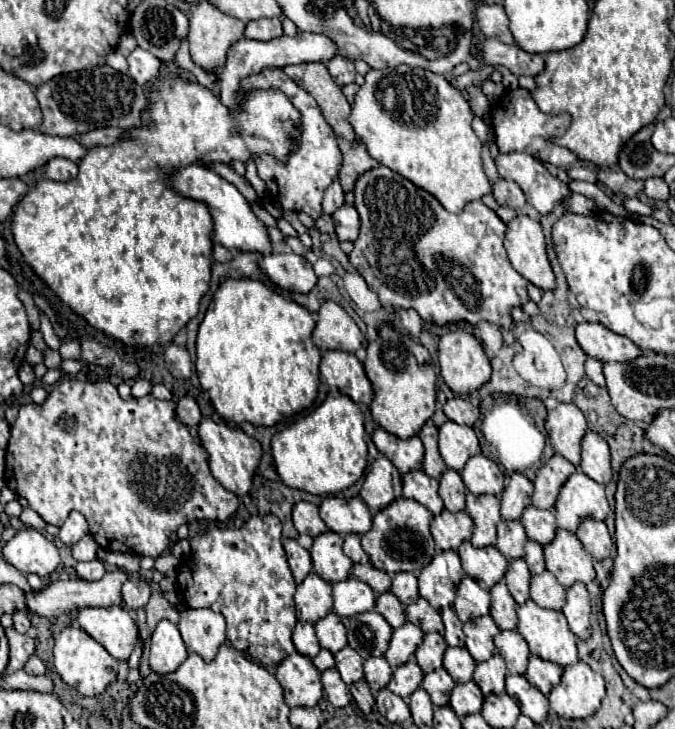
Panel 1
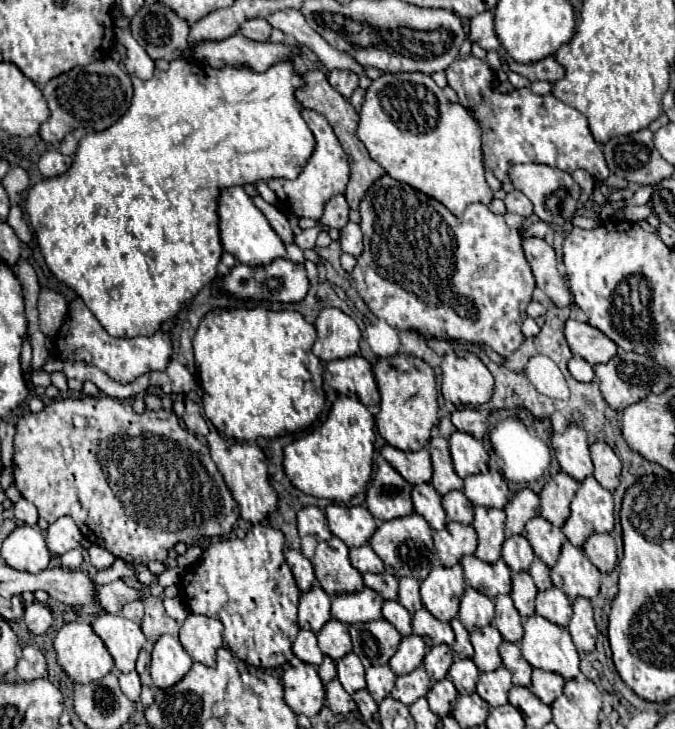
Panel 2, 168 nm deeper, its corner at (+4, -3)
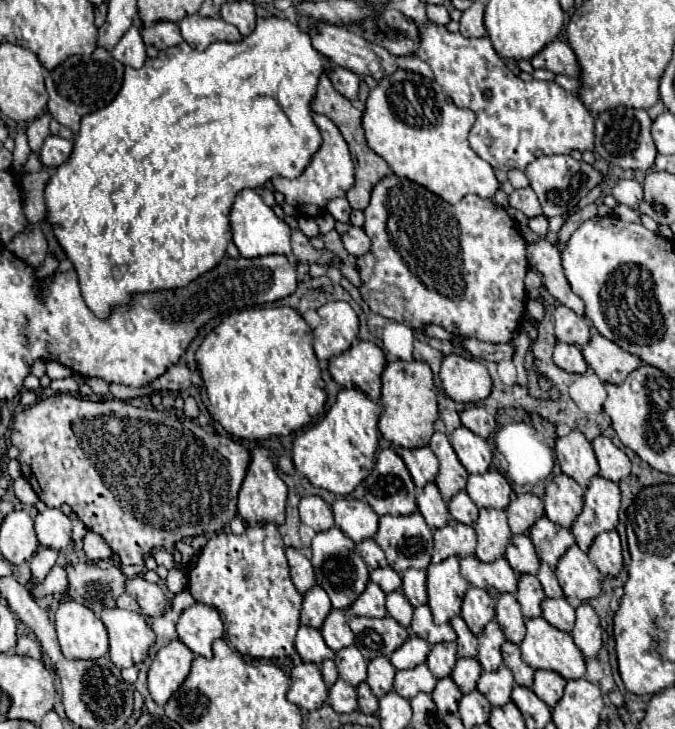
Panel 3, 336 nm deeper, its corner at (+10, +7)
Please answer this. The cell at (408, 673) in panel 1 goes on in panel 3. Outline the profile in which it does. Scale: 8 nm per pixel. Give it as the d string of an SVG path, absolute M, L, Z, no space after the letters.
M419 664L411 670L397 670L395 680L393 680L393 690L403 696L403 698L413 698L417 692L427 692L435 688L437 678L429 672L427 664Z

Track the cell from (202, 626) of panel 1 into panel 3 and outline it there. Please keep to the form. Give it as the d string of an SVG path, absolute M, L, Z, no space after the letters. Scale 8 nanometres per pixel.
M193 604L179 616L179 640L197 656L211 658L213 640L223 636L223 622L219 612L207 604Z

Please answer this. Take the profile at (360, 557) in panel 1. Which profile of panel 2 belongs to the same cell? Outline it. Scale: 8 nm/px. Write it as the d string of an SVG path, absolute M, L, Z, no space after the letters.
M369 544L359 546L359 548L351 548L351 550L349 550L349 556L351 556L351 564L353 564L361 574L365 574L365 572L381 574L381 572L385 572L383 560L371 550Z

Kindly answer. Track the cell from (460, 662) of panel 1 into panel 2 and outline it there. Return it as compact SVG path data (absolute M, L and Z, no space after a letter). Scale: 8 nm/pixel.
M455 660L449 668L449 678L455 684L457 692L463 694L473 694L475 692L475 684L479 680L479 670L475 666L473 660Z

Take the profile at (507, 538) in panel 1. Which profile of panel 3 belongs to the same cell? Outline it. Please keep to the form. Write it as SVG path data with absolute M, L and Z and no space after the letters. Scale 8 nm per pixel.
M517 534L511 536L507 550L505 550L505 558L509 560L511 568L521 574L521 572L529 572L529 574L537 574L537 564L539 564L539 556L535 554L533 542L529 540L529 536L525 534Z

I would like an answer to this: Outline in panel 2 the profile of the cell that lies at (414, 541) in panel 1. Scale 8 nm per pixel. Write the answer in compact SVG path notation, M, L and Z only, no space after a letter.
M409 514L405 518L395 518L389 522L381 522L377 532L369 540L371 548L375 554L385 562L385 570L393 574L395 578L405 578L413 576L417 580L427 578L427 574L433 568L433 558L435 558L435 548L431 540L431 528L427 520L419 514Z

